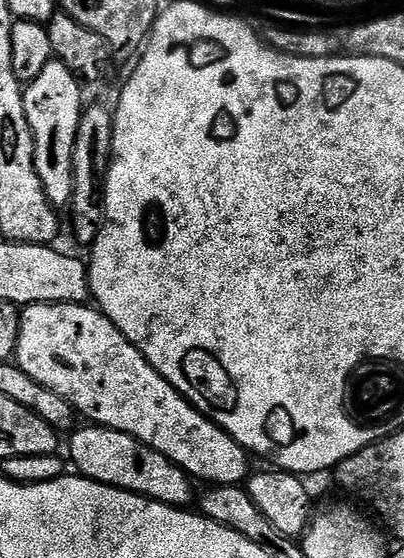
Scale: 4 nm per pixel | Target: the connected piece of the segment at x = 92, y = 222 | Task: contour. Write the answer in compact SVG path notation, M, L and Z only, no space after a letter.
M88 106L77 129L77 145L73 145L73 197L69 204L71 231L83 249L90 248L103 228L103 180L111 163L113 141L112 108Z

